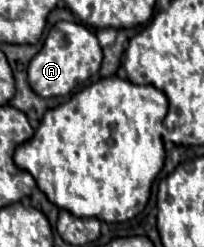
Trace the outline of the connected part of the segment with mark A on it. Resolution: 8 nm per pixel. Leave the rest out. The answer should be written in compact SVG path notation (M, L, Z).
M57 22L49 30L41 52L37 52L37 56L29 64L29 70L27 70L29 84L33 92L41 98L67 96L77 84L97 74L101 62L103 62L101 46L89 28L85 28L83 24L75 24L75 22Z

